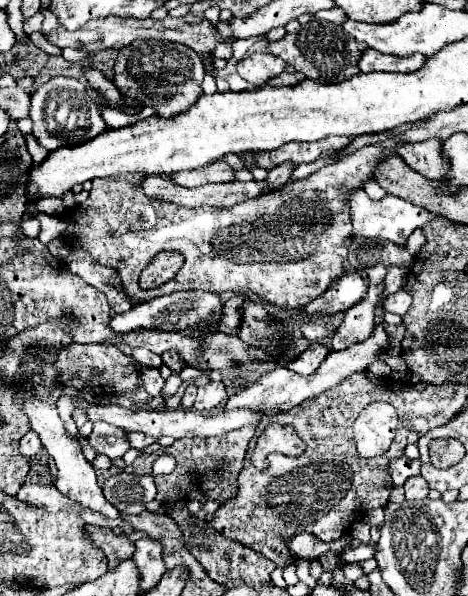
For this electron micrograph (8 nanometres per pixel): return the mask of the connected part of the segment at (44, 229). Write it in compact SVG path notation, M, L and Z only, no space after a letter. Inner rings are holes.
M41 214L37 220L40 222L38 239L45 245L53 241L55 237L59 237L61 231L65 229L65 223L61 219L53 219L53 217Z

